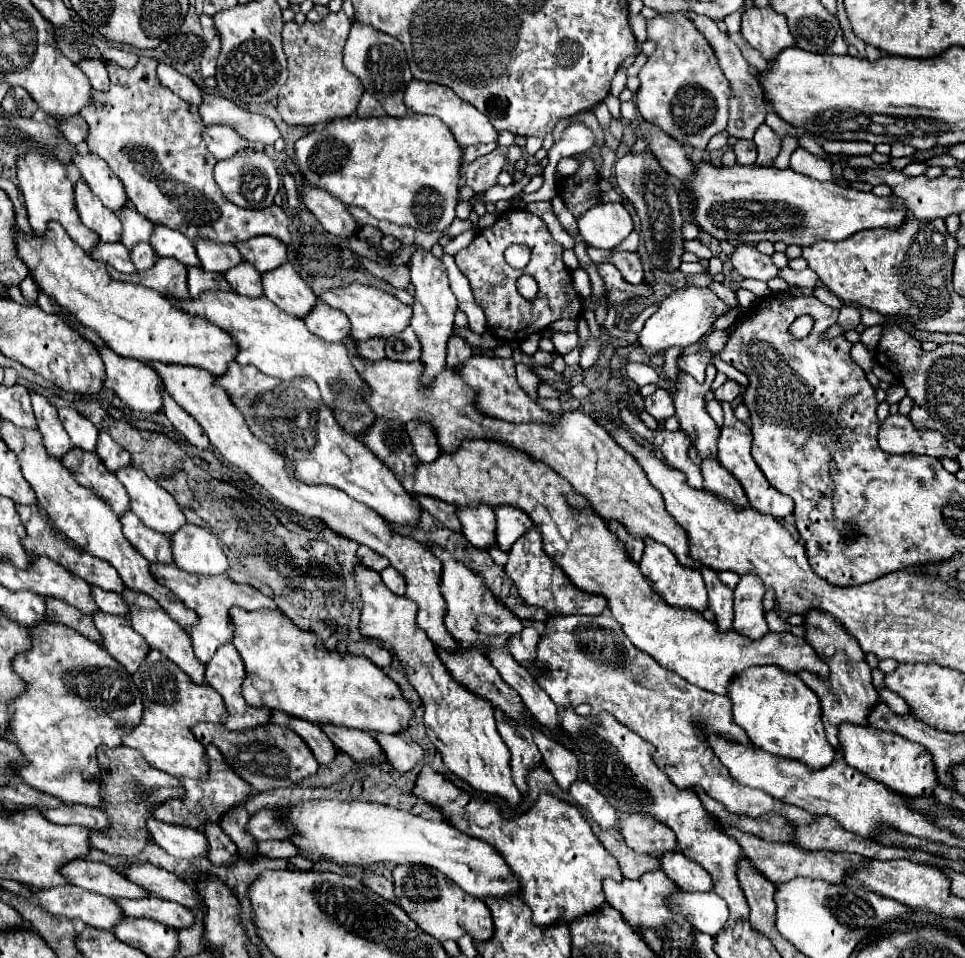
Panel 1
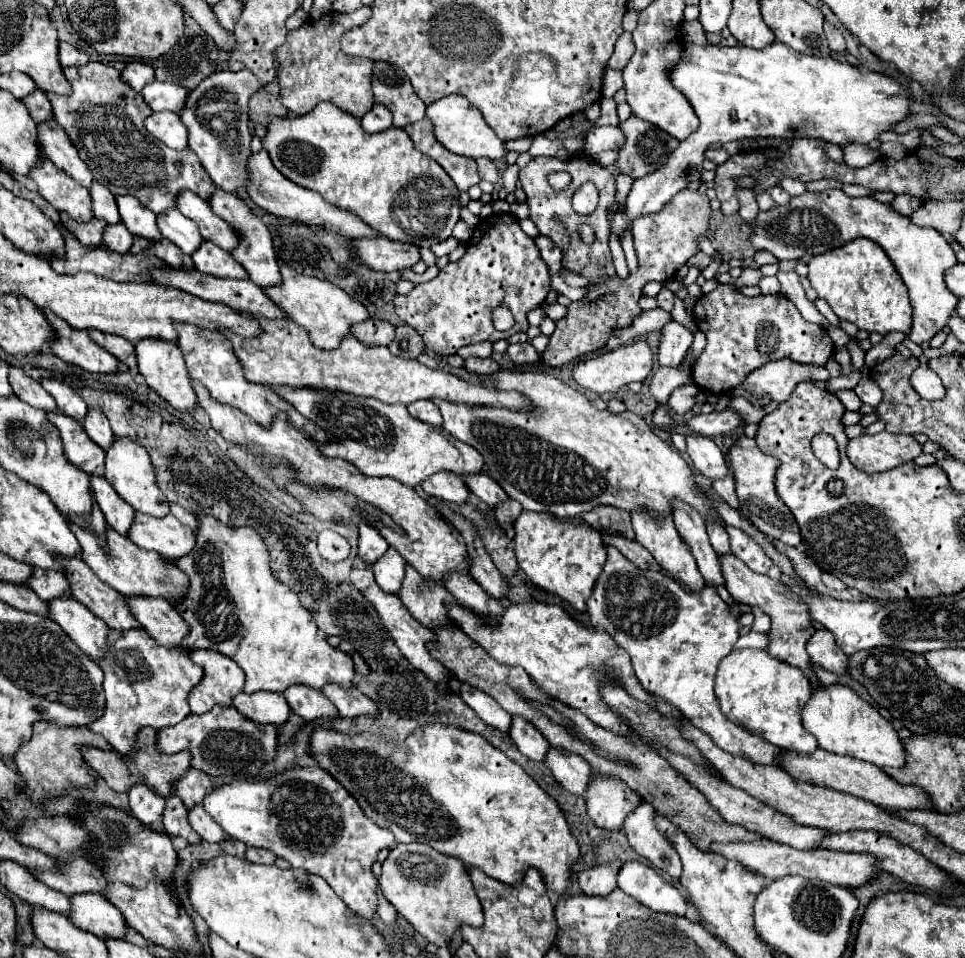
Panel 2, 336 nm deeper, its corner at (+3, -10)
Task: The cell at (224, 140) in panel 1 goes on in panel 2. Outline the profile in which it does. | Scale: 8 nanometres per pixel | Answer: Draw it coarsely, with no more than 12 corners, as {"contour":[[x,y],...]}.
{"contour":[[153,112],[145,128],[169,148],[187,148],[175,112]]}

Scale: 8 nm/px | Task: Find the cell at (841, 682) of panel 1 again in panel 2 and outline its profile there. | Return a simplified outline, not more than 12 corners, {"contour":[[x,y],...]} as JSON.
{"contour":[[721,554],[729,594],[771,618],[767,652],[805,670],[815,632],[805,602]]}

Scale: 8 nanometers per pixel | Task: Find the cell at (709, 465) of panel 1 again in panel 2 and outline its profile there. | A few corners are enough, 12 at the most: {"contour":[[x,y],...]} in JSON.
{"contour":[[685,434],[687,454],[703,476],[729,472],[721,448],[709,436]]}

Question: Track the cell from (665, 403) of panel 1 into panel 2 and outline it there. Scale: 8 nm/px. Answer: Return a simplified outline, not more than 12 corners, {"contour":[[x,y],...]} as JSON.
{"contour":[[697,384],[677,386],[669,396],[669,410],[687,414],[695,404]]}

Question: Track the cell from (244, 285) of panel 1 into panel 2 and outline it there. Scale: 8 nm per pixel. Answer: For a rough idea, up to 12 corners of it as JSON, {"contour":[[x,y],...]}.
{"contour":[[209,240],[191,254],[197,270],[247,278],[233,256]]}

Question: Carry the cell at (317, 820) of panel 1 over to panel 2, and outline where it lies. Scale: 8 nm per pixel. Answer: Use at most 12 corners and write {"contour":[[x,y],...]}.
{"contour":[[325,770],[211,790],[229,838],[325,878],[377,918],[395,838]]}

